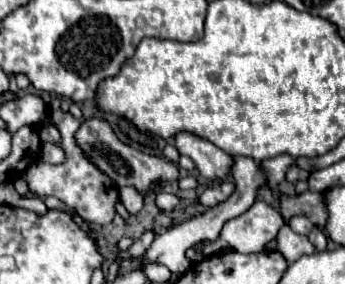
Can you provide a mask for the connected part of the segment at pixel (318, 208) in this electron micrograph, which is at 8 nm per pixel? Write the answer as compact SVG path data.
M303 193L303 195L295 195L295 197L281 197L279 211L285 219L289 219L291 215L297 215L297 213L307 215L311 219L311 223L321 229L325 229L327 217L329 217L323 193Z

